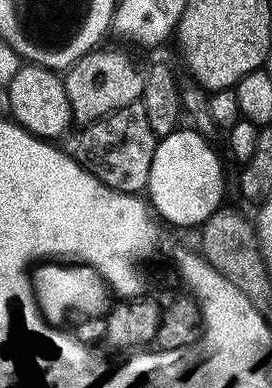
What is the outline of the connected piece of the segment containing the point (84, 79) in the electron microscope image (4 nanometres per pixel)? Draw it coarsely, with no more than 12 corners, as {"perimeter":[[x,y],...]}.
{"perimeter":[[98,46],[63,76],[81,126],[138,103],[145,72]]}

